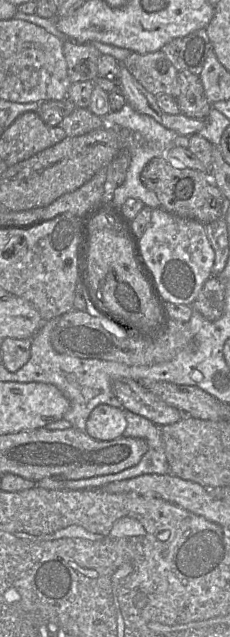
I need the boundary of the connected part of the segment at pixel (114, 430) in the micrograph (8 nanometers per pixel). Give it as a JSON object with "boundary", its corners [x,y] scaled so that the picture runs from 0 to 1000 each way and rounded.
{"boundary":[[[435,634],[396,645],[370,678],[404,689],[487,692],[535,684],[548,669],[535,641]]]}

